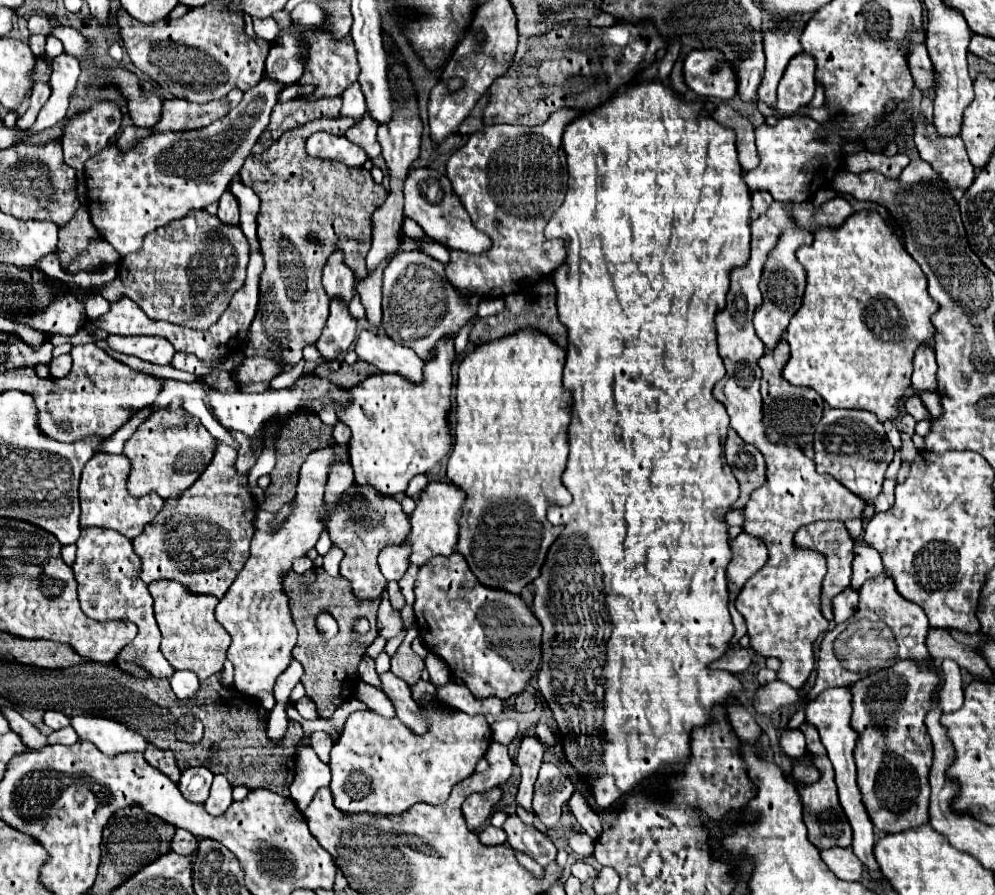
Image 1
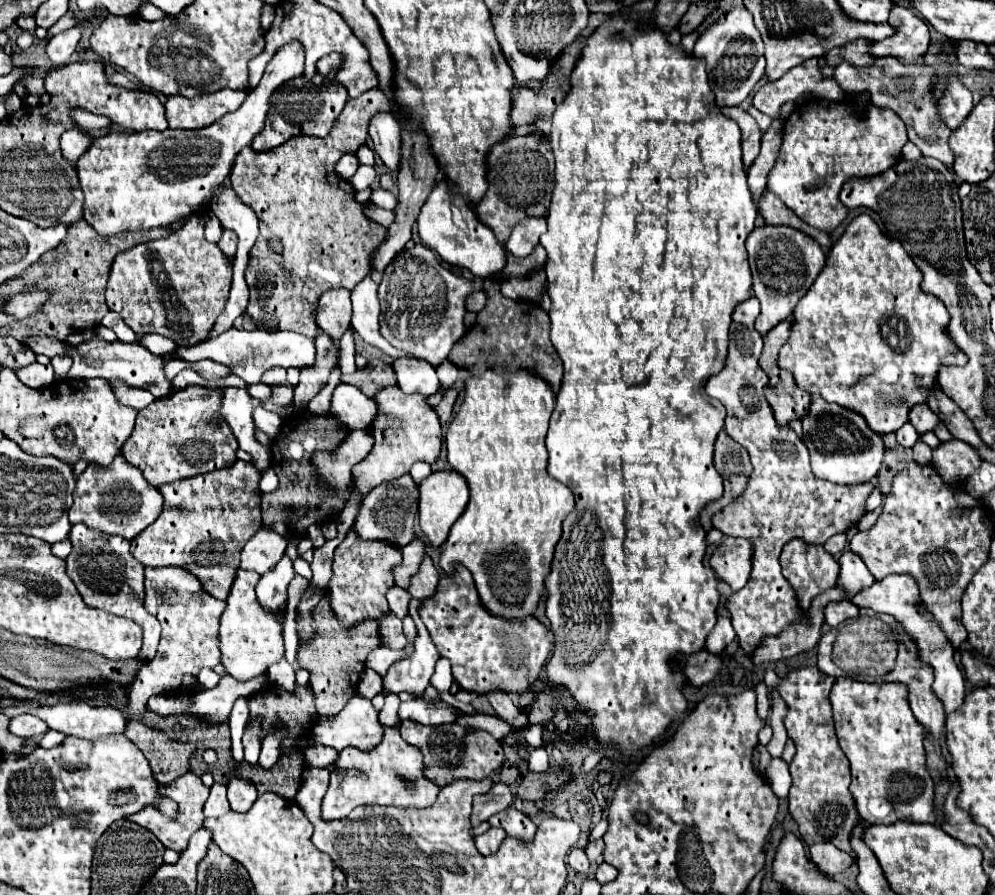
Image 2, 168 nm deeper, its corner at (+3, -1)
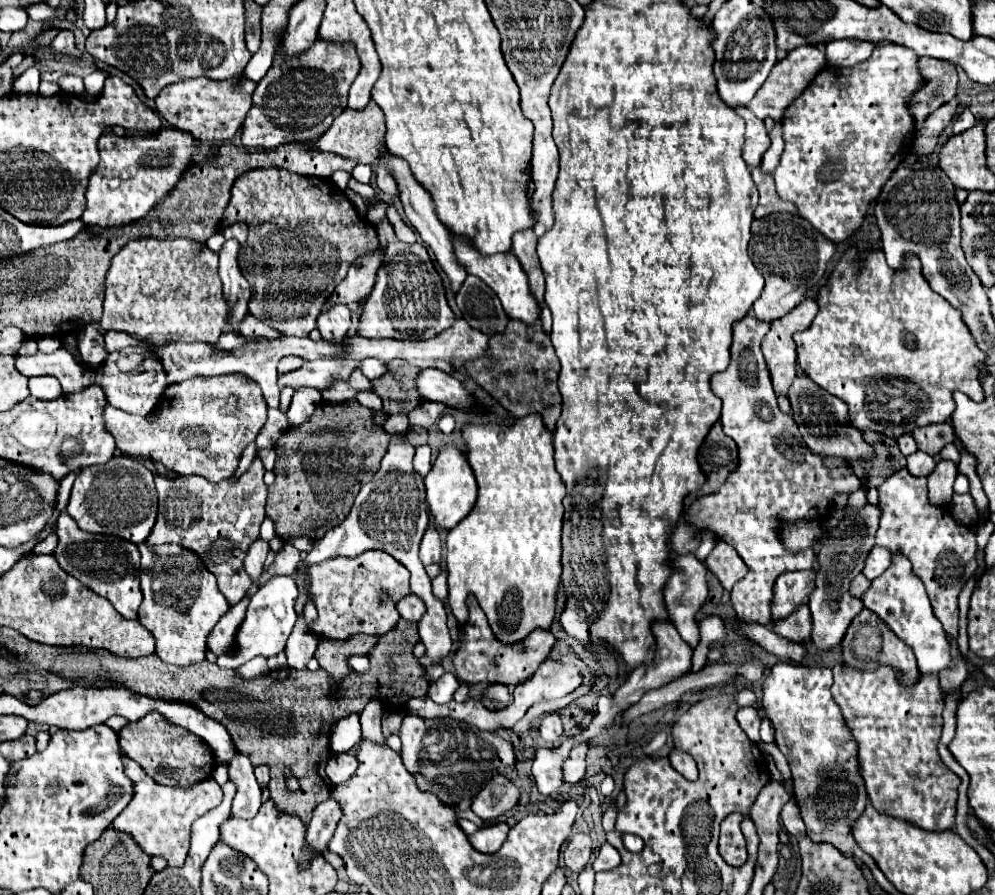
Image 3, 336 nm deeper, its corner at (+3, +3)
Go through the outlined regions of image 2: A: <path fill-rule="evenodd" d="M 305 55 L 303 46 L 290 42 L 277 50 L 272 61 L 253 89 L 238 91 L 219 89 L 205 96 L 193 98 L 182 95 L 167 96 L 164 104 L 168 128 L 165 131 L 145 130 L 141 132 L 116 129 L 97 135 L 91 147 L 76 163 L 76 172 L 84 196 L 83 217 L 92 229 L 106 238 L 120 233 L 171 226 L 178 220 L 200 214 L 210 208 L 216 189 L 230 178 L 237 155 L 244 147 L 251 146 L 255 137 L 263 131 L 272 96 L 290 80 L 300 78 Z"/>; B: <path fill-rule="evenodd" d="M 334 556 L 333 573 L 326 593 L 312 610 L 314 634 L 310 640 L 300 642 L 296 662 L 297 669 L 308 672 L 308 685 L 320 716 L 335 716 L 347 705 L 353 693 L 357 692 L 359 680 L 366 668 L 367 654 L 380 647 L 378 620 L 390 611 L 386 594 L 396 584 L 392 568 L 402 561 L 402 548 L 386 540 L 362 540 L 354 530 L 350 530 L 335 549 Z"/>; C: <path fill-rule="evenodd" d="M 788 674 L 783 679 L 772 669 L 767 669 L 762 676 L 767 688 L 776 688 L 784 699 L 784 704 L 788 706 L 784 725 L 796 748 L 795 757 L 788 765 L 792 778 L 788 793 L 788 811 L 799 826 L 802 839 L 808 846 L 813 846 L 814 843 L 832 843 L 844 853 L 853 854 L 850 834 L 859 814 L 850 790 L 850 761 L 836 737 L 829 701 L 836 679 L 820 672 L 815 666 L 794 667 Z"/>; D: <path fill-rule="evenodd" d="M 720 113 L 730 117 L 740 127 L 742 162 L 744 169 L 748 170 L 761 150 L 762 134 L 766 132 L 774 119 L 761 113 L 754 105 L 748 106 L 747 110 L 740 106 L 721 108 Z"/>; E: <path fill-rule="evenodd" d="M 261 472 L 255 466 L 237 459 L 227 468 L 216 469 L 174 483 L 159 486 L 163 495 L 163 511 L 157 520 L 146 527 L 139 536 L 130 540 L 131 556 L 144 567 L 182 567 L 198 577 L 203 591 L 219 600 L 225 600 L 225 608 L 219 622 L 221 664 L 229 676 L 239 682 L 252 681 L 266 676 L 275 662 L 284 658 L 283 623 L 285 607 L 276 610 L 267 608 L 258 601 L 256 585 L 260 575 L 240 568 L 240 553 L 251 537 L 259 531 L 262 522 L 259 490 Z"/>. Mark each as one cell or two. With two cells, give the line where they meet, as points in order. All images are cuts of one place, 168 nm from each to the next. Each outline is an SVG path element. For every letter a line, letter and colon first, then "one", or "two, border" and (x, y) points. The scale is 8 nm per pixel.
A: two, border (248, 90), (245, 98), (234, 110), (226, 112), (206, 126), (189, 129), (168, 128)
B: two, border (327, 591), (331, 610), (344, 627), (349, 627), (365, 619), (377, 620)
C: one
D: two, border (746, 110), (756, 122), (762, 133)
E: two, border (239, 568), (235, 571), (235, 576), (225, 600)

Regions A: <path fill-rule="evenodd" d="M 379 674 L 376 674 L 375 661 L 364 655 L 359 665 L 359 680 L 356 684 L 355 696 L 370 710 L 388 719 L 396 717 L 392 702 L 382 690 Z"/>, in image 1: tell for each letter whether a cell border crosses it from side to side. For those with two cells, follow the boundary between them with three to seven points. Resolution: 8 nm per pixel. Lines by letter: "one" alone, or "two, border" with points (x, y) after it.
A: two, border (359, 680), (363, 680), (380, 689)

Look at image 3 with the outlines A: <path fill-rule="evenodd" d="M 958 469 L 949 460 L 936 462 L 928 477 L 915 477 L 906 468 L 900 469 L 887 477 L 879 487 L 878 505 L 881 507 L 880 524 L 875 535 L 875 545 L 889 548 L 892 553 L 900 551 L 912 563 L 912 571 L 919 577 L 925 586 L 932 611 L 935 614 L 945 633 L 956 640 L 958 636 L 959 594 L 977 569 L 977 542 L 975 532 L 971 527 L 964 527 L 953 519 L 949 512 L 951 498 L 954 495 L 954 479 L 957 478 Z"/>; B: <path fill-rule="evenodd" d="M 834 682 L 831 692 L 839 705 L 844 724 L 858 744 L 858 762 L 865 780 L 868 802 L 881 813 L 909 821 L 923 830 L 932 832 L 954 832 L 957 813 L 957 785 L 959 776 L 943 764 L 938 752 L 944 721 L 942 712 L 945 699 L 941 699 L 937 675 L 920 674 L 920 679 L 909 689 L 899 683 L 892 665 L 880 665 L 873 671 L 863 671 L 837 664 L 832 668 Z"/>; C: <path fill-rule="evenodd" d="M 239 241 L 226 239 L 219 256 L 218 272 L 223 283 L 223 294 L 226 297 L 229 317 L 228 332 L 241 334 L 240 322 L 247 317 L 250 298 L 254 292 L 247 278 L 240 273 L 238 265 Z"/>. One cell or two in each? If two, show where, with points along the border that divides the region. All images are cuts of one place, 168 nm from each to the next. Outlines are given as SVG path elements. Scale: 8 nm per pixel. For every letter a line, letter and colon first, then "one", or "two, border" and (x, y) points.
A: two, border (926, 477), (926, 497), (935, 505), (947, 506)
B: one
C: one

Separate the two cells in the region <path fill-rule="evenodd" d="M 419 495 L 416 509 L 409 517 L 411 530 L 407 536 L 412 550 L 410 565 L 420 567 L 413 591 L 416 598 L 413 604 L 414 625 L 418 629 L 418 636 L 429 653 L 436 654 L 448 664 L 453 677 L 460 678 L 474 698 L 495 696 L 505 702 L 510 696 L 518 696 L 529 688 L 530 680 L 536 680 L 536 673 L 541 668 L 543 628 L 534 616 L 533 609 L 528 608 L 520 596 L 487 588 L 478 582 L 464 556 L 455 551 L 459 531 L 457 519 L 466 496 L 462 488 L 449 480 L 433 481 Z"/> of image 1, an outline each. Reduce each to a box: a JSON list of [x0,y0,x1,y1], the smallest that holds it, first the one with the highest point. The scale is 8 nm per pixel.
[[407,480,466,567],[414,551,543,702]]

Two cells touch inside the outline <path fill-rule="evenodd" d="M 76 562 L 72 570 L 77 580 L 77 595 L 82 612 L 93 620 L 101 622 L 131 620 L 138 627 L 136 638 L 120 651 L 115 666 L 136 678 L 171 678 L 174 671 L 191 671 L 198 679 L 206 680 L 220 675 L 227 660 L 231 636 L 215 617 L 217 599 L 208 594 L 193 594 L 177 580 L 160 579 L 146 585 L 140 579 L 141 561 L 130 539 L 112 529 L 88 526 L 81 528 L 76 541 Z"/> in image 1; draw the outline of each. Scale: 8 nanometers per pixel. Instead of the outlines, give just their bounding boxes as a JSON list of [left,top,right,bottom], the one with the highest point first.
[[72,528,174,678],[148,580,231,679]]

